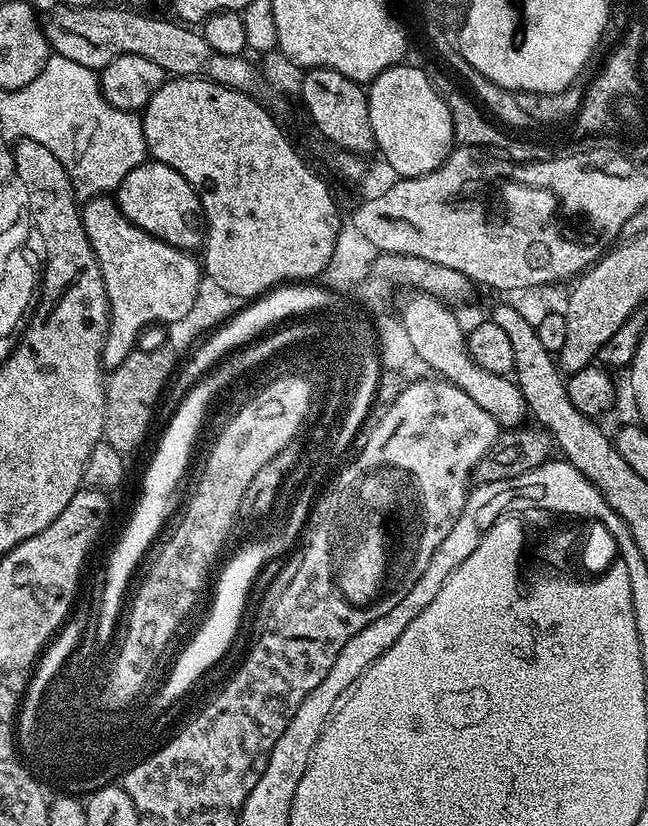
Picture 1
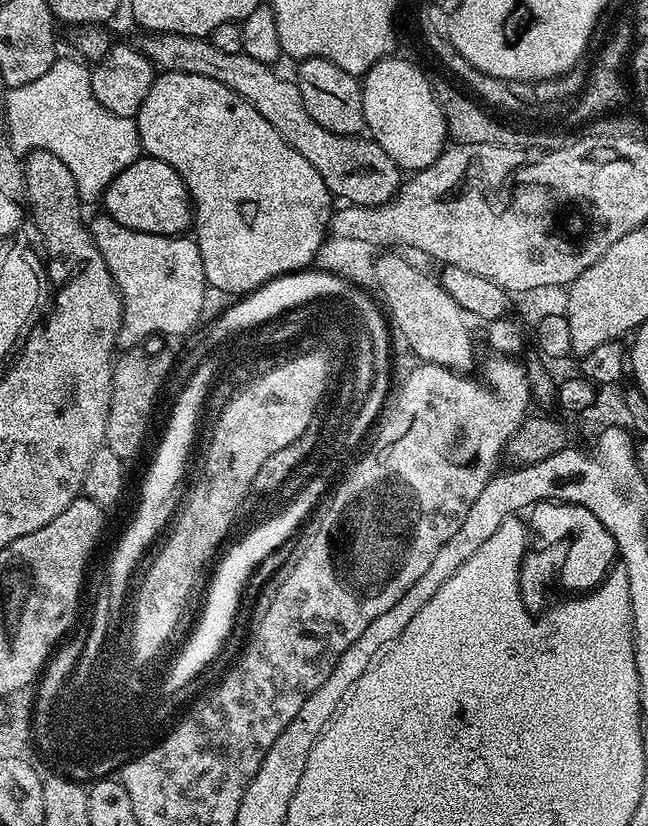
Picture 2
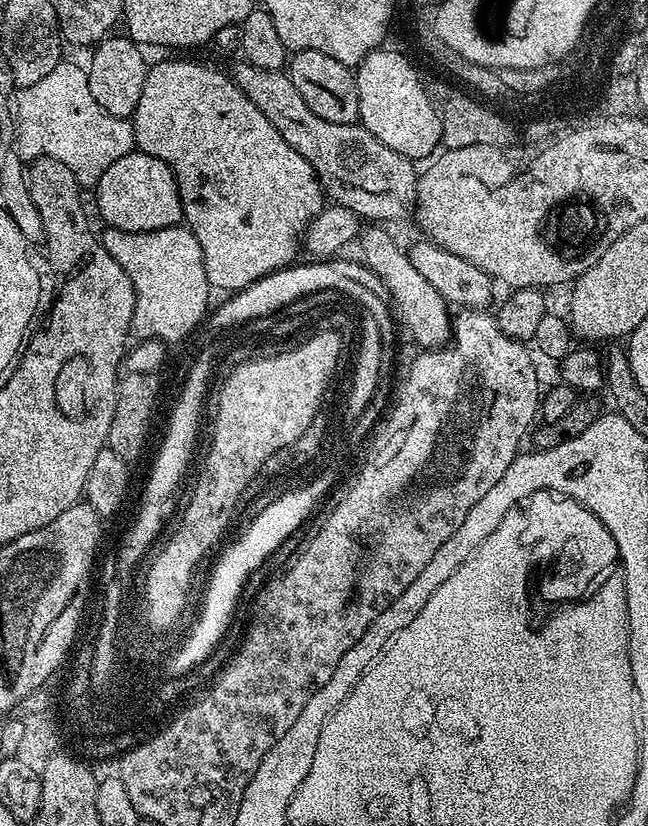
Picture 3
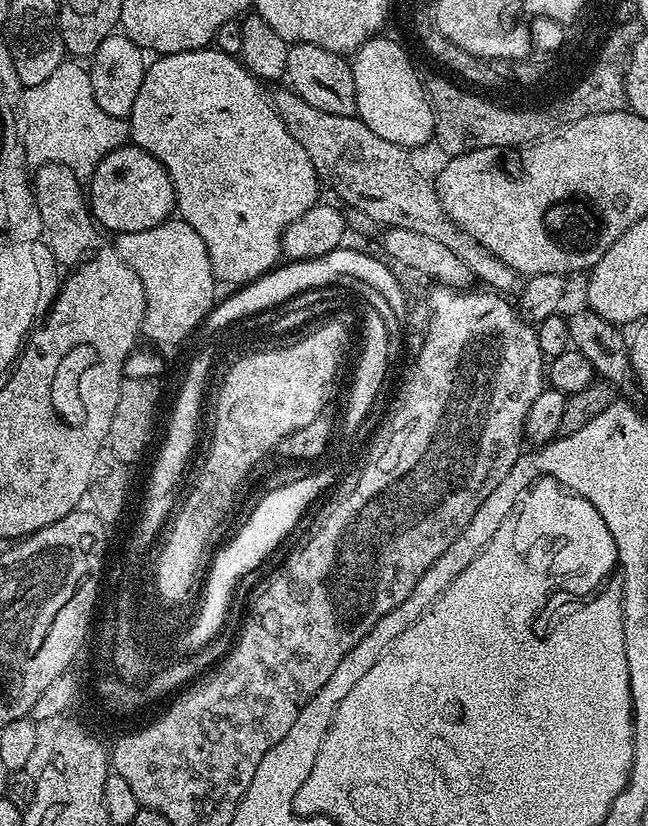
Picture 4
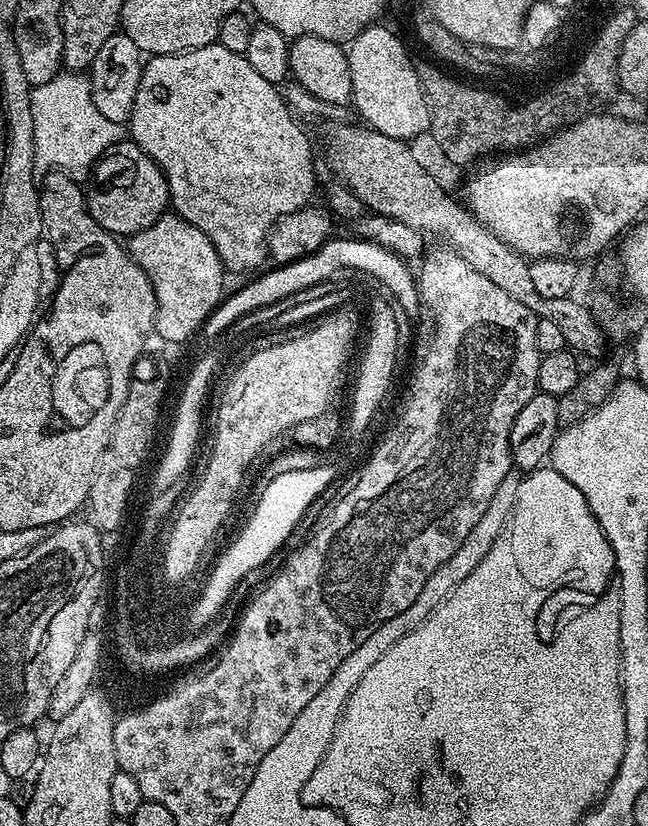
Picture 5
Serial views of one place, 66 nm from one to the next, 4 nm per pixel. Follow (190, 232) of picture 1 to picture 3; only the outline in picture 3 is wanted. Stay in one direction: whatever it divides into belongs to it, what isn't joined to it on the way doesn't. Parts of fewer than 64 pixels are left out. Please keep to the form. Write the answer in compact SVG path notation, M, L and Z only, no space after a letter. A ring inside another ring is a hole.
M134 150L114 162L102 174L94 189L96 208L109 228L127 232L149 232L163 228L175 228L183 221L184 207L176 185L176 175L162 162L145 152Z

